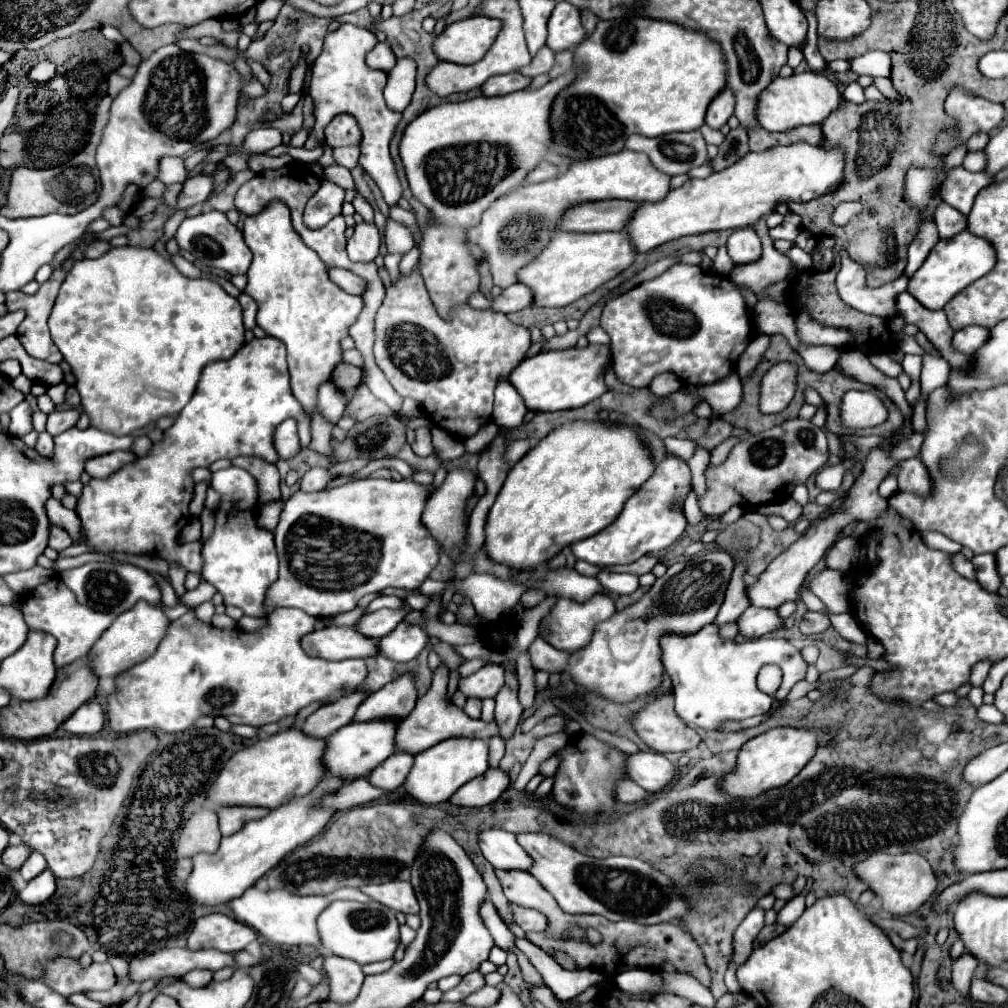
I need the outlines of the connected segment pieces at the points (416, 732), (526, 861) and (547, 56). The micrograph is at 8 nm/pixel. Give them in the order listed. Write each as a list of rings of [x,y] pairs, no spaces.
[[[439,664],[437,670],[433,672],[433,684],[431,684],[429,692],[423,698],[419,698],[413,712],[397,724],[397,734],[395,734],[397,750],[417,754],[417,752],[423,752],[423,750],[435,746],[437,742],[447,740],[447,738],[457,738],[457,736],[463,736],[463,738],[491,738],[491,736],[499,734],[499,728],[497,728],[495,720],[491,720],[491,722],[485,722],[481,718],[473,720],[447,698],[447,674],[449,674],[449,668],[445,664]]]
[[[489,828],[479,832],[479,848],[483,856],[499,870],[527,870],[531,866],[531,858],[517,844],[515,834],[505,830]]]
[[[543,46],[543,48],[537,52],[537,56],[533,56],[533,62],[531,62],[529,66],[521,68],[519,72],[525,74],[525,76],[529,76],[529,78],[535,78],[537,74],[549,72],[549,68],[553,68],[553,54],[555,54],[555,52],[553,52],[551,48]]]

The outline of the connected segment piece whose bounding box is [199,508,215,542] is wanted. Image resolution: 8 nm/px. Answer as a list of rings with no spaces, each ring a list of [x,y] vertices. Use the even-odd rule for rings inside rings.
[[[205,508],[205,510],[201,512],[199,520],[201,520],[201,524],[203,524],[203,542],[205,542],[205,540],[211,536],[211,532],[213,532],[213,524],[215,524],[213,512],[211,512],[209,508]]]

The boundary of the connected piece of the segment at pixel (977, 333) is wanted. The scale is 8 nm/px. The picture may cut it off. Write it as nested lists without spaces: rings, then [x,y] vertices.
[[[981,326],[963,328],[955,332],[953,348],[963,354],[973,354],[977,352],[977,348],[981,348],[981,344],[985,344],[985,340],[989,340],[989,332],[991,332],[989,328],[981,328]]]

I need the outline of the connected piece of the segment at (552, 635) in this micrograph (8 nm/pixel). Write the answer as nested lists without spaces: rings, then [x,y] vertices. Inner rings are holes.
[[[593,596],[589,602],[585,604],[577,604],[573,600],[557,600],[549,614],[541,620],[539,624],[539,636],[545,638],[545,642],[553,644],[553,648],[563,650],[563,652],[577,652],[577,648],[583,648],[585,644],[589,644],[595,628],[599,622],[607,620],[609,616],[615,614],[615,604],[609,596]]]

